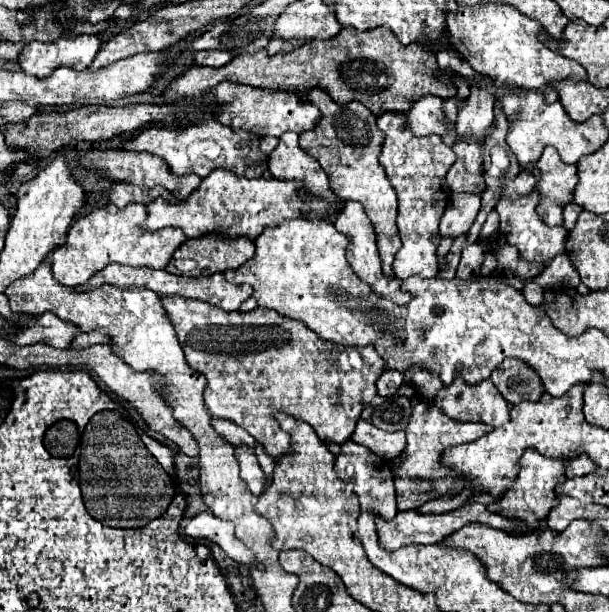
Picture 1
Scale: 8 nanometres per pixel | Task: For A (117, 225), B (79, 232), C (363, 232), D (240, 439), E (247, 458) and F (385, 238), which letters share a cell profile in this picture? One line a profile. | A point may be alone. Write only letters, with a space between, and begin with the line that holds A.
A B
C
D
E
F

